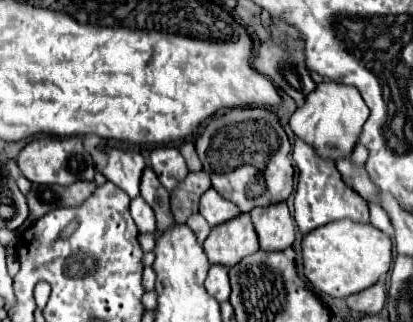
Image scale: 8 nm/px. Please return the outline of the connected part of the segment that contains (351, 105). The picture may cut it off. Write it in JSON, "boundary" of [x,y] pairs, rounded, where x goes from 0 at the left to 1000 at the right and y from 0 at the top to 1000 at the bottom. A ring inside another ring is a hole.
{"boundary":[[[789,248],[789,255],[775,255],[765,280],[746,292],[736,329],[726,329],[707,354],[702,398],[726,435],[760,453],[775,484],[814,497],[852,472],[891,354],[896,342],[857,267],[823,267],[823,255],[814,261],[814,255]]]}

